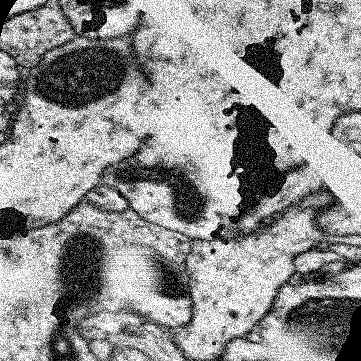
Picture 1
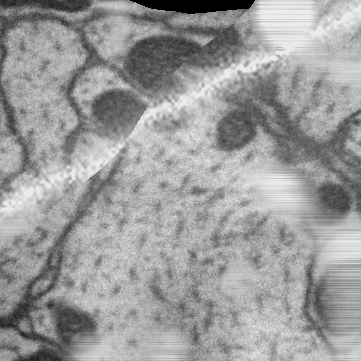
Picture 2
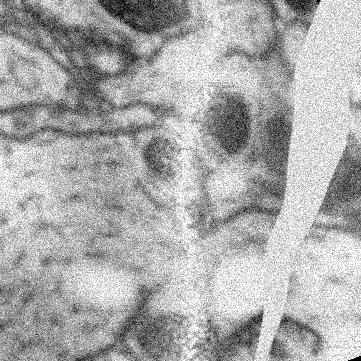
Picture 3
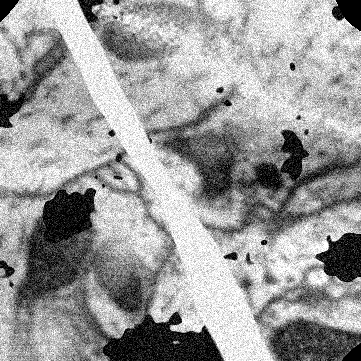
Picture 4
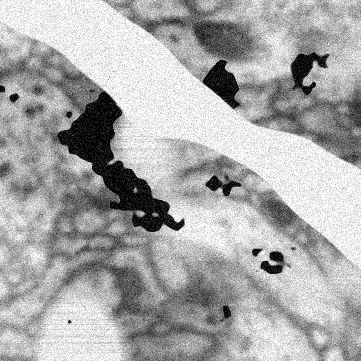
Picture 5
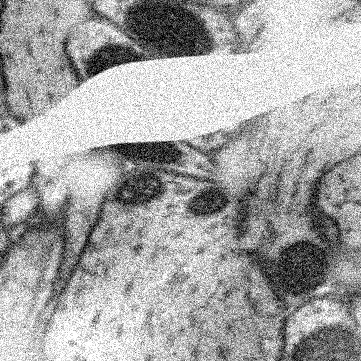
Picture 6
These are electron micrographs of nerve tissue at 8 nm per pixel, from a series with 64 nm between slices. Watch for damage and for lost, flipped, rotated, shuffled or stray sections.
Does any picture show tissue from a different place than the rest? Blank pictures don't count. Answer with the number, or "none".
5

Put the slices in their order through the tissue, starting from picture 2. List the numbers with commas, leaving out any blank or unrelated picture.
2, 6, 3, 1, 4

